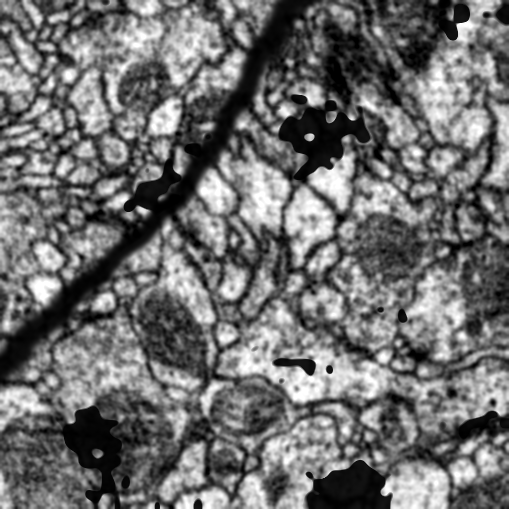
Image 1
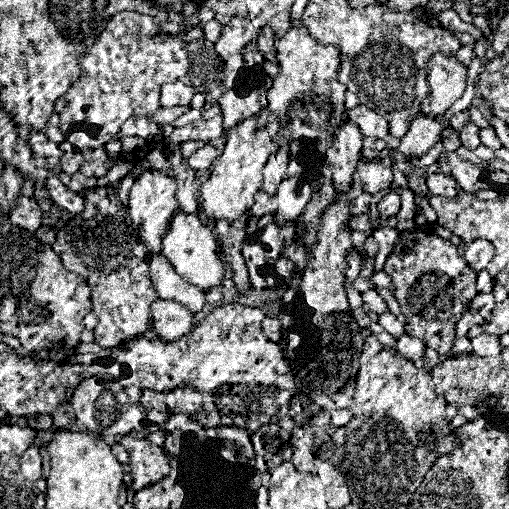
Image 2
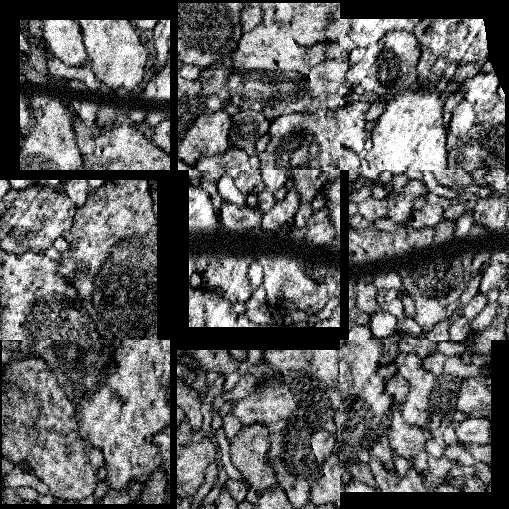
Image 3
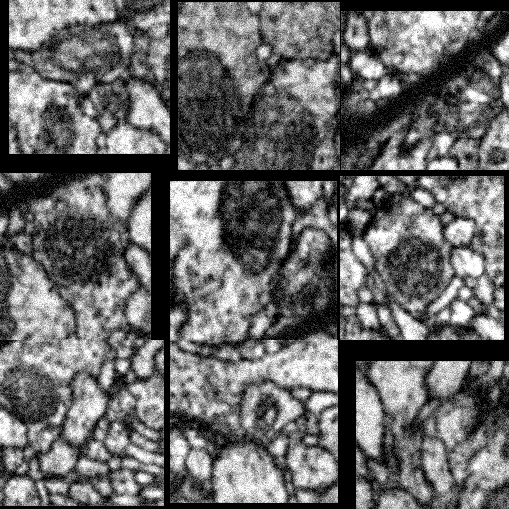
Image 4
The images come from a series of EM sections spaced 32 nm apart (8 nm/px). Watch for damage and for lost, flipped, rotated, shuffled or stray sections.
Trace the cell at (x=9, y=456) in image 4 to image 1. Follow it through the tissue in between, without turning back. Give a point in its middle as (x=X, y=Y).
(x=161, y=147)

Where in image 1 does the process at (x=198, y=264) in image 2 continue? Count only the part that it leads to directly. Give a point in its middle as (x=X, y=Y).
(x=310, y=221)

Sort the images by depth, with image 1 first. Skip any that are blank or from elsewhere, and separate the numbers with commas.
1, 4, 3, 2

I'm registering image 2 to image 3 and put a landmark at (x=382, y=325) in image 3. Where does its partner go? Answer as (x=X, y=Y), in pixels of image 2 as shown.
(x=487, y=344)

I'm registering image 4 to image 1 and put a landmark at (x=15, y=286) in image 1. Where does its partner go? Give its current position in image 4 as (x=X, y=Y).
(x=499, y=260)

